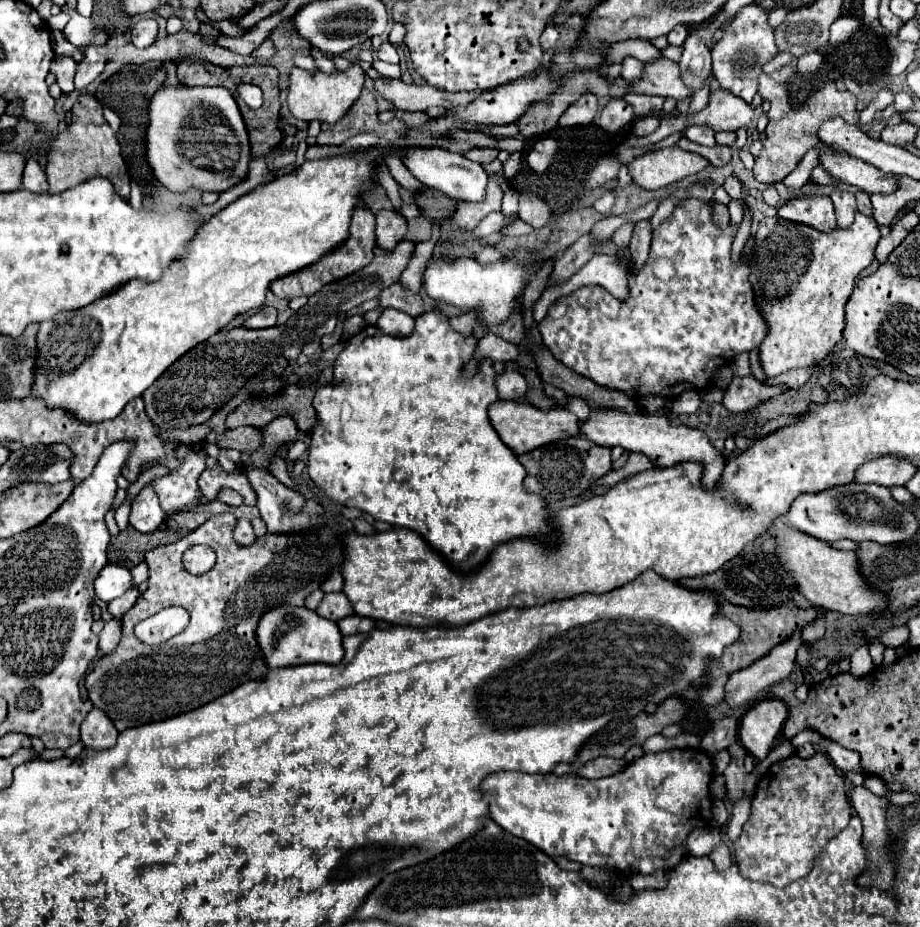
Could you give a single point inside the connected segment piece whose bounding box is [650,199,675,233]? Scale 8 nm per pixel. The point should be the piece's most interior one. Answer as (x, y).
(665, 209)

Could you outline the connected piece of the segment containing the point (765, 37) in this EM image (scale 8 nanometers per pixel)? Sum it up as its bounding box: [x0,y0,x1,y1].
[713,5,777,103]

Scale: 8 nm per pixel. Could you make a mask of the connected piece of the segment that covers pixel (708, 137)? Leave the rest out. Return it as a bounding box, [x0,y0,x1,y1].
[685,125,715,145]

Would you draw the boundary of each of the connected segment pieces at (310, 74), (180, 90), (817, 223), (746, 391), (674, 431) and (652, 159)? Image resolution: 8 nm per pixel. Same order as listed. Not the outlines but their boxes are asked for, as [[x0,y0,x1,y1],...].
[[287,63,365,123],[145,83,251,193],[777,195,835,231],[723,377,785,413],[579,409,727,491],[629,147,709,189]]

